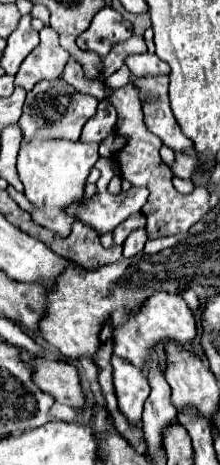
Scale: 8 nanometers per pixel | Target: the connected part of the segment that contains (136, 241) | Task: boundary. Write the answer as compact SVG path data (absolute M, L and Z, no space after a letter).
M143 229L133 231L133 233L131 233L131 237L127 237L127 239L125 239L125 243L123 243L123 257L127 259L127 257L137 255L137 253L143 249L145 241L147 241L147 235L145 235L145 231L143 231Z

